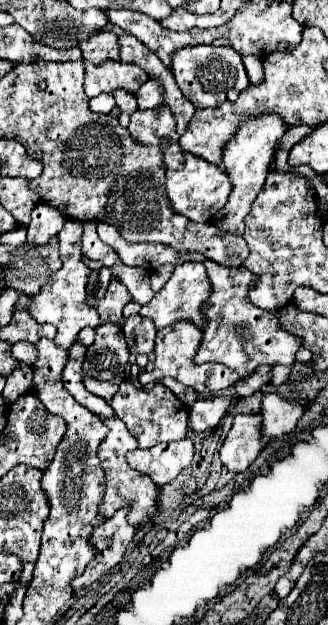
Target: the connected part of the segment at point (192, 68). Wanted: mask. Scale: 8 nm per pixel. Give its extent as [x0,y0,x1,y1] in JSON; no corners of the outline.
[171,44,249,108]

